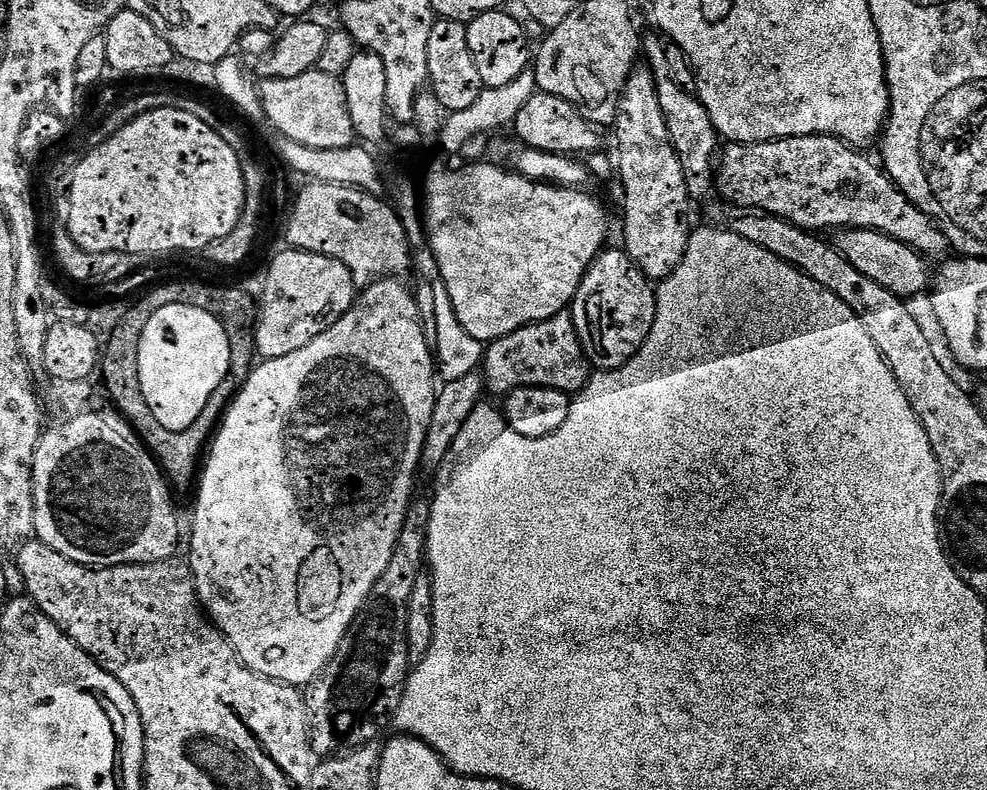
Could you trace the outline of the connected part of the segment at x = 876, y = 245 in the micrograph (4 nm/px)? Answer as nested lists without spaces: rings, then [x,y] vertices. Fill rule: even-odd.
[[[846,228],[835,233],[834,247],[858,270],[878,282],[878,286],[886,286],[890,294],[901,298],[920,296],[933,283],[934,276],[928,273],[929,261],[915,252],[908,244],[903,244],[898,238],[890,238],[881,232],[866,230],[865,228]],[[932,280],[932,281],[931,281]]]

